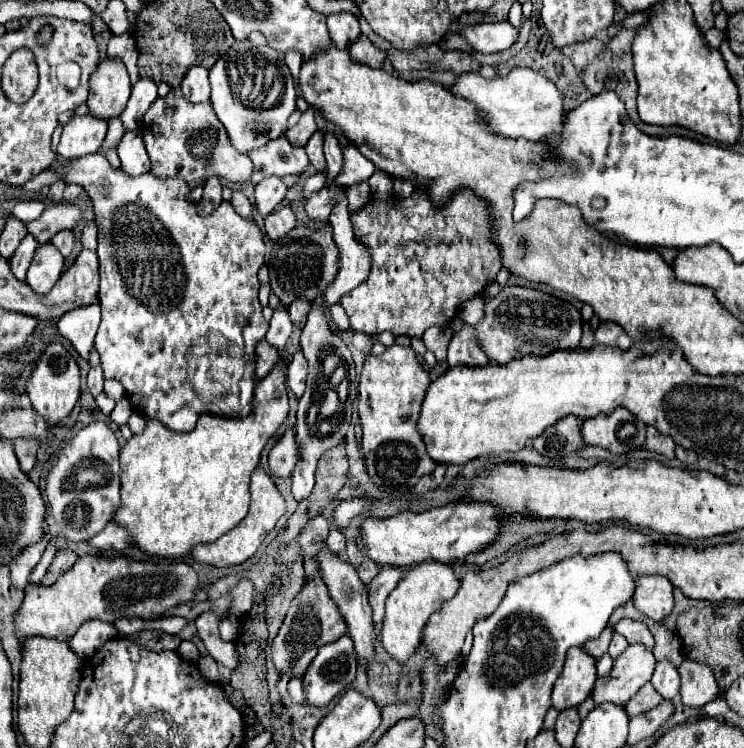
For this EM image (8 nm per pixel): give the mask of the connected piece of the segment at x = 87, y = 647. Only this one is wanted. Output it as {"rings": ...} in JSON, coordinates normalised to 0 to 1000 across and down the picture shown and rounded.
{"rings":[[[121,829],[108,837],[108,842],[91,856],[91,861],[97,872],[102,872],[102,877],[108,877],[110,882],[121,882],[132,866],[137,866],[145,856],[156,850],[159,850],[159,842],[153,840],[153,834]]]}

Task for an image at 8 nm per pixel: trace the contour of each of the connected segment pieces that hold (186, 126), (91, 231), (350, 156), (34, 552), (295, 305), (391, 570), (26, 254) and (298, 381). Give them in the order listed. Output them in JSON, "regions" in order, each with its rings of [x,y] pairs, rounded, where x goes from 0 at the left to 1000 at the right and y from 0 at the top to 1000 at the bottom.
{"regions":[[[[242,118],[228,120],[226,126],[228,126],[228,158],[223,155],[223,160],[218,160],[218,155],[210,150],[207,158],[202,160],[202,155],[199,155],[199,163],[194,166],[196,168],[194,190],[196,190],[196,201],[199,201],[199,209],[202,209],[202,217],[204,217],[204,227],[202,230],[207,235],[215,235],[215,238],[245,238],[253,246],[274,243],[282,235],[293,235],[293,238],[301,238],[306,243],[333,243],[336,233],[339,233],[339,217],[336,217],[336,211],[331,206],[323,206],[323,203],[317,203],[312,198],[312,193],[306,187],[306,179],[304,179],[304,171],[290,158],[285,139],[282,136],[258,139],[258,136],[247,134]]],[[[126,294],[110,299],[110,329],[121,332],[121,334],[129,334],[129,329],[132,329],[132,305],[129,305]]],[[[476,193],[462,195],[460,206],[462,206],[462,225],[457,227],[457,235],[452,235],[449,241],[454,249],[470,249],[484,241],[495,241],[503,233],[505,222],[497,219],[497,214],[489,211]]],[[[62,709],[62,717],[59,717],[59,725],[56,727],[40,730],[38,738],[32,735],[32,741],[19,751],[19,759],[13,759],[13,778],[16,778],[19,786],[32,789],[40,781],[40,767],[43,767],[46,757],[51,754],[51,749],[56,743],[65,722],[67,722],[67,709]]],[[[401,398],[395,401],[390,409],[387,409],[387,417],[390,417],[390,425],[395,433],[406,433],[411,425],[414,425],[414,417],[417,417],[417,404],[409,401],[409,398]]],[[[516,757],[511,767],[495,781],[495,797],[497,797],[497,810],[500,810],[500,829],[503,834],[513,832],[516,826],[516,805],[522,794],[532,786],[535,775],[540,773],[538,759],[530,757]]],[[[38,313],[38,316],[27,324],[27,329],[22,332],[22,337],[16,340],[16,345],[13,345],[13,358],[16,358],[16,364],[22,366],[24,374],[32,374],[32,372],[35,372],[35,361],[38,361],[38,356],[40,356],[40,348],[43,348],[48,332],[51,332],[48,318]]],[[[398,468],[392,484],[387,487],[387,516],[403,532],[409,524],[409,513],[411,513],[411,481],[409,471]]]]}

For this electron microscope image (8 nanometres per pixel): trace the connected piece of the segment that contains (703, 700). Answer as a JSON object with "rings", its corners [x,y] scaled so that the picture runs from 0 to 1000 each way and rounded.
{"rings":[[[919,880],[911,898],[914,898],[914,909],[917,909],[914,933],[917,933],[919,944],[941,947],[941,944],[952,941],[952,936],[960,936],[968,928],[960,901],[949,888],[938,888],[927,880]]]}

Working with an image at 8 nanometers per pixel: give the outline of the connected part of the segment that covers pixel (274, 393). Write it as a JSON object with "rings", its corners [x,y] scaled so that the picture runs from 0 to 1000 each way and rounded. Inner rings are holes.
{"rings":[[[376,484],[355,508],[344,513],[344,532],[339,553],[331,559],[298,559],[274,553],[266,559],[258,578],[234,578],[212,561],[199,561],[191,580],[180,580],[161,604],[161,679],[156,679],[153,701],[175,711],[175,730],[191,735],[199,743],[239,749],[250,743],[261,730],[290,725],[309,706],[315,706],[336,676],[333,644],[339,628],[347,623],[349,604],[358,591],[371,580],[376,567],[387,556],[387,524],[382,516],[384,489]]]}

